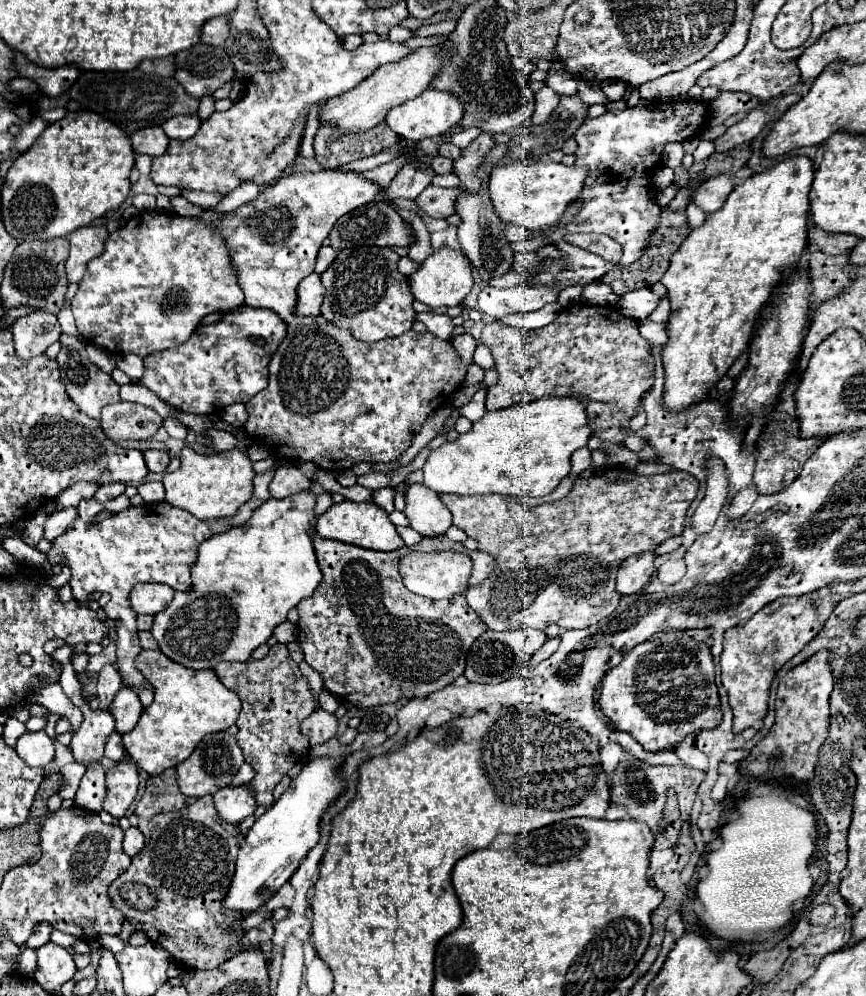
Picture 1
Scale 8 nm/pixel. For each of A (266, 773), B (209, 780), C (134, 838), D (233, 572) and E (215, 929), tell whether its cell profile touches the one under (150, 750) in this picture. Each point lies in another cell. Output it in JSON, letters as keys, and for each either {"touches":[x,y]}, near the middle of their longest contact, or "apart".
{"A":{"touches":[233,691]},"B":{"touches":[197,744]},"C":"apart","D":{"touches":[182,664]},"E":{"touches":[162,772]}}

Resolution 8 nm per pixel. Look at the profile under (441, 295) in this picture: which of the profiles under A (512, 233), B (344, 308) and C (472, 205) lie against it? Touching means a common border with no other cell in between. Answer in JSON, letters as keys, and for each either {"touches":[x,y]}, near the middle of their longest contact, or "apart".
{"A":"apart","B":{"touches":[409,288]},"C":{"touches":[469,260]}}

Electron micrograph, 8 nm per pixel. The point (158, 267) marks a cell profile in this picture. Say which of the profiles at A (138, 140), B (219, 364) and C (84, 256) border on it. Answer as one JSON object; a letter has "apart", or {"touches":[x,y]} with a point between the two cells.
{"A":"apart","B":{"touches":[173,346]},"C":{"touches":[93,258]}}

